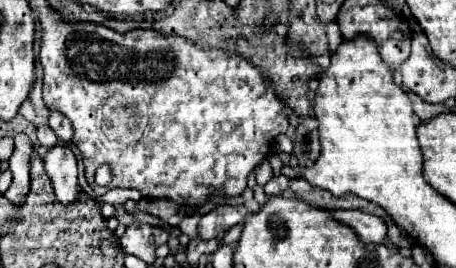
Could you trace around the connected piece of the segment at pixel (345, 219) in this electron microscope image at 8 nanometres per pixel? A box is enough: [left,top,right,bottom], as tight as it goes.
[333,210,387,242]

